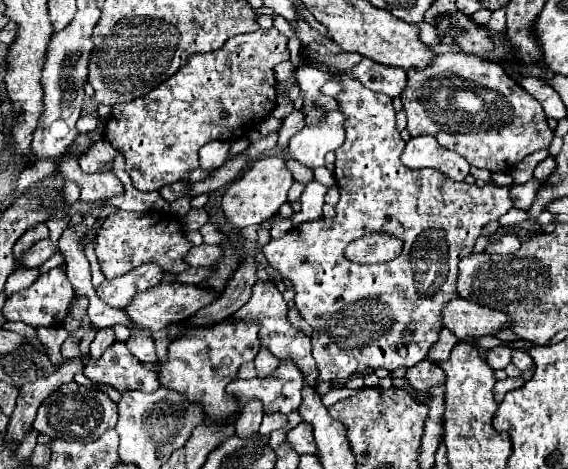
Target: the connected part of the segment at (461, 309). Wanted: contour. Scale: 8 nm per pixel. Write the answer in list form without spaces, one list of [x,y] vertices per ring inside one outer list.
[[[454,299],[448,303],[442,315],[444,327],[448,327],[460,341],[474,343],[484,335],[496,335],[510,327],[510,317],[502,311],[470,303],[466,299]]]

